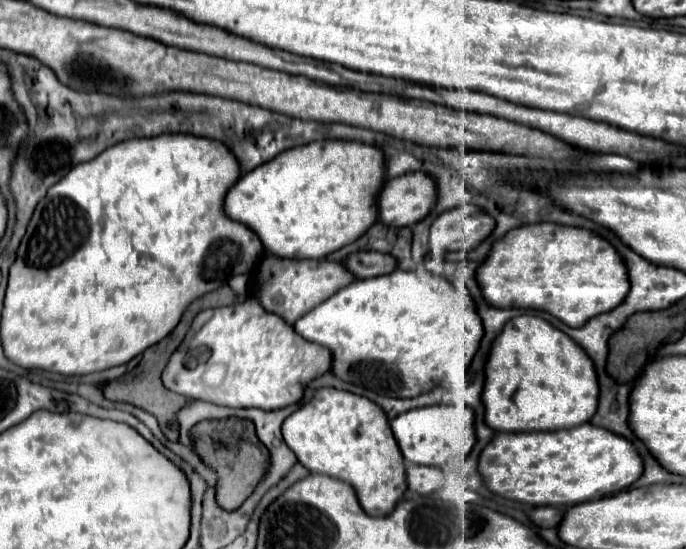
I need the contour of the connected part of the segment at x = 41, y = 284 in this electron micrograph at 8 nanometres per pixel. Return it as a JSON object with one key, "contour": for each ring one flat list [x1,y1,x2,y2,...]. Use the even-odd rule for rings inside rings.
{"contour":[[186,133,126,139,124,143,116,143,116,147,108,147,108,151,102,151,96,159,78,163,68,175,64,175,64,179,60,179,60,183,52,185,48,189,48,195,38,203,28,231,20,243,18,259,10,267,2,311,2,347,6,357,26,369,46,369,62,375,86,375,124,365,136,355,144,353,148,347,162,341,180,323,186,307,194,299,226,285,232,275,248,273,264,251,260,237,250,227,230,219,224,213,224,197,240,175,240,163,236,155,222,141]]}

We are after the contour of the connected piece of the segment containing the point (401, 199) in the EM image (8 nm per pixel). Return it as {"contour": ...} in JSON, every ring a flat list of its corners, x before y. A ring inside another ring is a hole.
{"contour":[[412,171,388,179,378,199,378,221,390,227,412,227,434,209,436,197,436,181,426,171]]}

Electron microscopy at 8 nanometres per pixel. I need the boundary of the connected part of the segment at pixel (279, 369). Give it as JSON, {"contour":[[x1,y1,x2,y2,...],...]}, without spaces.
{"contour":[[246,299,238,305,198,313,182,345,164,369,164,385,174,393,200,401,212,401,226,407,264,407,266,411,272,411,276,407,298,403,304,397,308,383,332,369,332,359,334,357,328,347,302,339,290,323,268,313,256,299]]}

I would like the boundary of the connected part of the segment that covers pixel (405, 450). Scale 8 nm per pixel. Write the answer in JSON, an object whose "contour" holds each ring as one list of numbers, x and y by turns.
{"contour":[[430,405,412,409,398,419,390,421,394,437,402,449,402,455,406,461,418,463,418,465,442,465,448,461,464,461,476,443,476,431,474,431,474,413,466,405]]}

